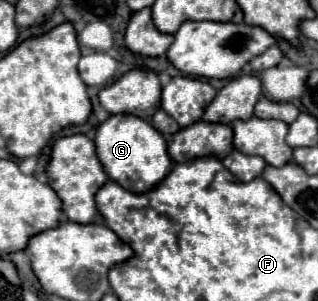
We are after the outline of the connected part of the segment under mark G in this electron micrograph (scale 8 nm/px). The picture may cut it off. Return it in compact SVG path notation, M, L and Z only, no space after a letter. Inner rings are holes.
M130 113L110 115L104 123L100 123L96 127L94 143L96 143L98 159L104 165L108 177L134 193L152 189L156 183L160 183L166 177L166 173L172 167L168 151L164 149L162 133L156 131L148 121Z

